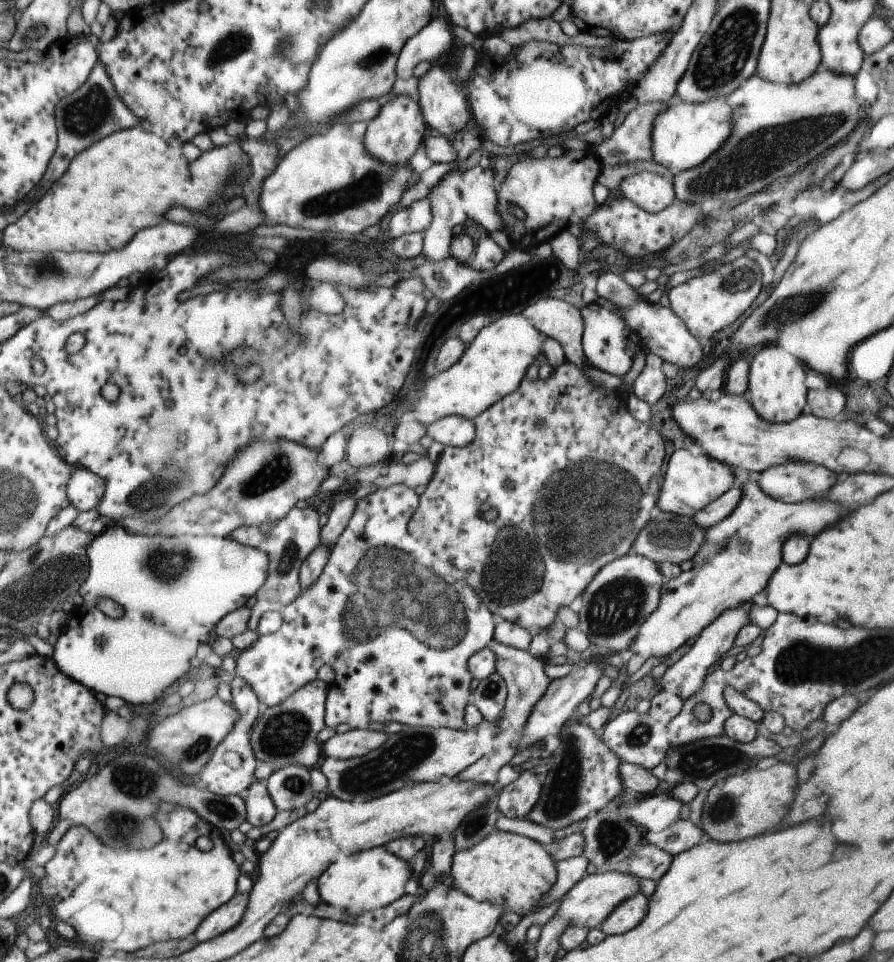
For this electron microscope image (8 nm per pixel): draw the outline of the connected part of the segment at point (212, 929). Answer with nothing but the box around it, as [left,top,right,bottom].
[193,893,248,943]

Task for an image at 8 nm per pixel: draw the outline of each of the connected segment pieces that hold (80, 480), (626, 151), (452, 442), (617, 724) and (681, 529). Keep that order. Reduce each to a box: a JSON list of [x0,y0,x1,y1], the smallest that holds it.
[[67,467,105,512],[594,103,668,167],[427,415,475,448],[602,710,671,771],[630,508,705,565]]

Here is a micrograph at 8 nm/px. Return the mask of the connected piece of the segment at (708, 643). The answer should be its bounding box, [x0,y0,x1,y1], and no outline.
[659,602,753,701]

